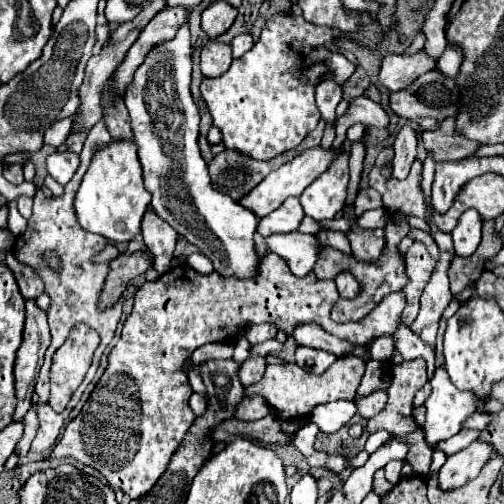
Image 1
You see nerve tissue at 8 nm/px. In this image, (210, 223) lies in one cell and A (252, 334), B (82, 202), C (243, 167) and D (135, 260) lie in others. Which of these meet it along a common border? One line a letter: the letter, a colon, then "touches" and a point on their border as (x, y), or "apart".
A: apart
B: touches (142, 172)
C: touches (226, 194)
D: apart

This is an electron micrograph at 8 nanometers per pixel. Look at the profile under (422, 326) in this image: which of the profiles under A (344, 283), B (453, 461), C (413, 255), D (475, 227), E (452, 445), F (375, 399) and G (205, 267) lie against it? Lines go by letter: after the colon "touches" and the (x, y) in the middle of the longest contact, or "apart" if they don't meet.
A: apart
B: apart
C: touches (421, 294)
D: touches (452, 243)
E: apart
F: apart
G: apart

